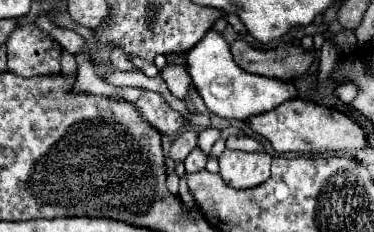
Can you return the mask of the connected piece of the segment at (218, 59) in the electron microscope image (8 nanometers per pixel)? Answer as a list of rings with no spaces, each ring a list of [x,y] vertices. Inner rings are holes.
[[[211,30],[207,32],[199,44],[187,54],[187,72],[193,80],[195,90],[201,94],[205,106],[223,118],[235,118],[235,120],[247,120],[251,116],[269,112],[273,108],[277,108],[279,104],[283,104],[289,98],[297,96],[297,88],[293,86],[293,82],[285,82],[285,80],[273,80],[273,78],[265,78],[265,76],[255,76],[249,74],[245,70],[241,70],[231,56],[229,44],[225,42],[225,38]]]

